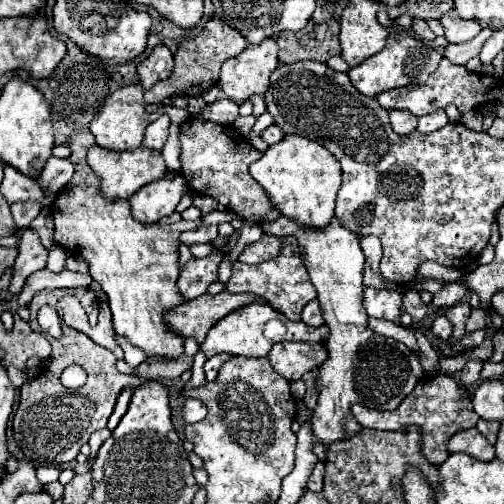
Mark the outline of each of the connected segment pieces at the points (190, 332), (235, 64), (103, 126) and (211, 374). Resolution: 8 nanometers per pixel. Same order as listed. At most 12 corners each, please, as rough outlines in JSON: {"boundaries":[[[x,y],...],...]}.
{"boundaries":[[[254,294],[198,296],[168,312],[170,328],[204,342],[230,312],[266,300]],[[274,38],[224,62],[218,86],[242,104],[278,66]],[[140,84],[118,88],[90,122],[96,144],[136,150],[150,124]],[[212,356],[204,364],[206,380],[216,380],[222,360],[232,356]]]}

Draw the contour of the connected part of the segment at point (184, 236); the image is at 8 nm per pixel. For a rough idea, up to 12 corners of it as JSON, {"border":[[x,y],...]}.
{"border":[[202,224],[182,232],[180,240],[190,246],[218,238],[216,224]]}

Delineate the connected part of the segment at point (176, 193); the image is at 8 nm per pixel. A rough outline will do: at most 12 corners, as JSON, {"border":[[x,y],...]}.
{"border":[[182,176],[150,182],[128,200],[134,220],[156,224],[176,210]]}

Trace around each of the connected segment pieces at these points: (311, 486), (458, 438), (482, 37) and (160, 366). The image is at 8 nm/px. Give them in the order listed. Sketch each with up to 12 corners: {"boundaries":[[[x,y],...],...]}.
{"boundaries":[[[324,464],[314,466],[312,476],[308,478],[310,492],[322,492]],[[476,428],[456,432],[450,452],[484,460],[494,458],[494,446]],[[482,28],[478,36],[462,44],[448,44],[442,56],[454,64],[466,64],[478,56],[492,30]],[[192,356],[144,360],[134,374],[144,380],[180,378]]]}

